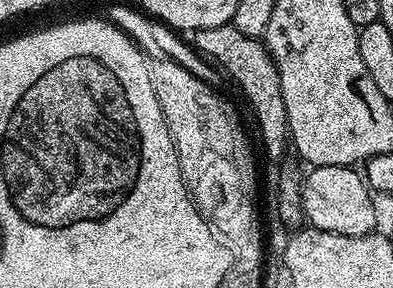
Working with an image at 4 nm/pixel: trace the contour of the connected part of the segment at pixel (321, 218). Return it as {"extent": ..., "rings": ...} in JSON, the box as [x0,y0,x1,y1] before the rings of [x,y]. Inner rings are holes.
{"extent":[301,166,376,236],"rings":[[[321,166],[312,167],[311,172],[301,180],[301,212],[305,217],[306,223],[317,230],[325,230],[333,234],[345,234],[346,236],[364,236],[376,231],[375,224],[375,200],[370,188],[367,186],[366,179],[359,176],[354,167],[351,166]]]}

